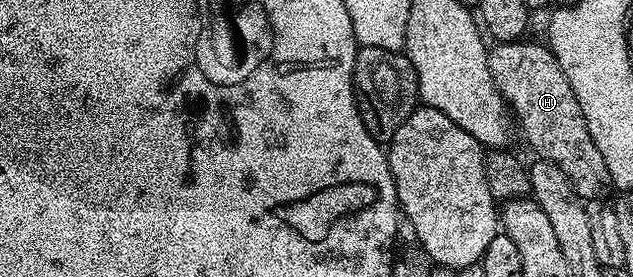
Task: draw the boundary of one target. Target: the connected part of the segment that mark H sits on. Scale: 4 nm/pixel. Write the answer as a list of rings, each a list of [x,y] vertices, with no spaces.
[[[520,39],[496,44],[488,52],[488,69],[497,93],[507,102],[514,120],[523,128],[523,137],[536,149],[538,156],[549,163],[557,163],[565,175],[569,175],[569,183],[573,183],[573,191],[583,198],[584,202],[603,201],[607,192],[612,192],[611,169],[605,167],[605,155],[597,151],[597,143],[593,143],[593,135],[589,135],[589,127],[585,115],[581,111],[581,103],[577,103],[577,95],[573,95],[573,87],[569,87],[567,73],[561,71],[561,63],[557,63],[555,52],[546,44],[538,45],[535,41]]]

